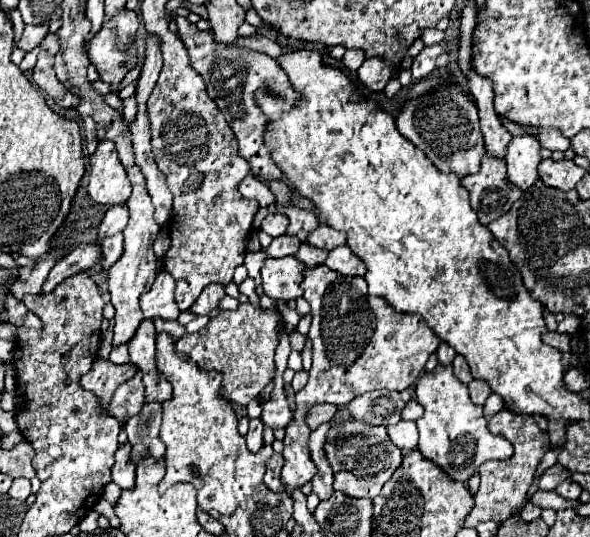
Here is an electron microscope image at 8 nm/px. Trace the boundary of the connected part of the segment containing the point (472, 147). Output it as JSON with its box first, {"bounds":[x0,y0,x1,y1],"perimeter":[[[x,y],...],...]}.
{"bounds":[396,53,484,177],"perimeter":[[[448,53],[438,57],[438,71],[426,81],[418,81],[410,89],[410,101],[396,117],[396,127],[412,145],[416,145],[424,155],[442,171],[456,173],[458,177],[478,173],[480,159],[484,151],[484,135],[478,123],[476,105],[458,91],[456,85],[450,85],[448,73]]]}

